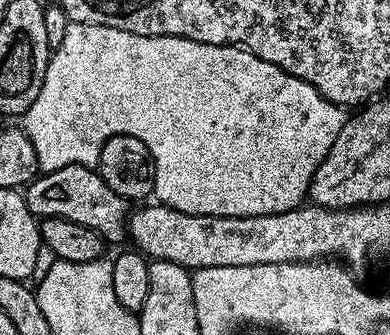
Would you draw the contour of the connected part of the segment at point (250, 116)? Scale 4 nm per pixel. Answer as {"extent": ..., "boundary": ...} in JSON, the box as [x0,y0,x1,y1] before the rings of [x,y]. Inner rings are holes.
{"extent":[23,21,347,217],"boundary":[[[78,21],[70,23],[60,47],[52,50],[49,66],[43,79],[43,87],[23,114],[23,128],[35,147],[37,167],[41,173],[59,171],[68,165],[96,166],[101,159],[103,143],[115,135],[138,137],[151,151],[155,163],[156,200],[191,215],[211,215],[212,217],[250,217],[251,215],[271,215],[288,209],[296,209],[306,200],[309,184],[331,143],[345,129],[347,113],[342,106],[331,103],[314,85],[259,59],[250,49],[236,45],[208,45],[182,37],[148,37],[135,35],[131,31],[119,31],[106,25],[88,25]]]}

